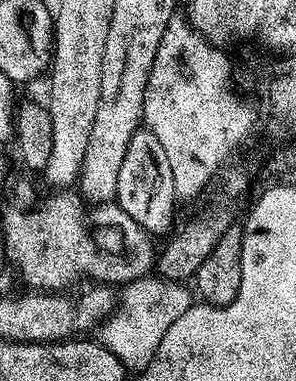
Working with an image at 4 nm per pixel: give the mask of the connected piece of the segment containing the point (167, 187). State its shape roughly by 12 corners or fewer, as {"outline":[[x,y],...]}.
{"outline":[[155,132],[127,140],[115,202],[150,236],[179,199]]}

